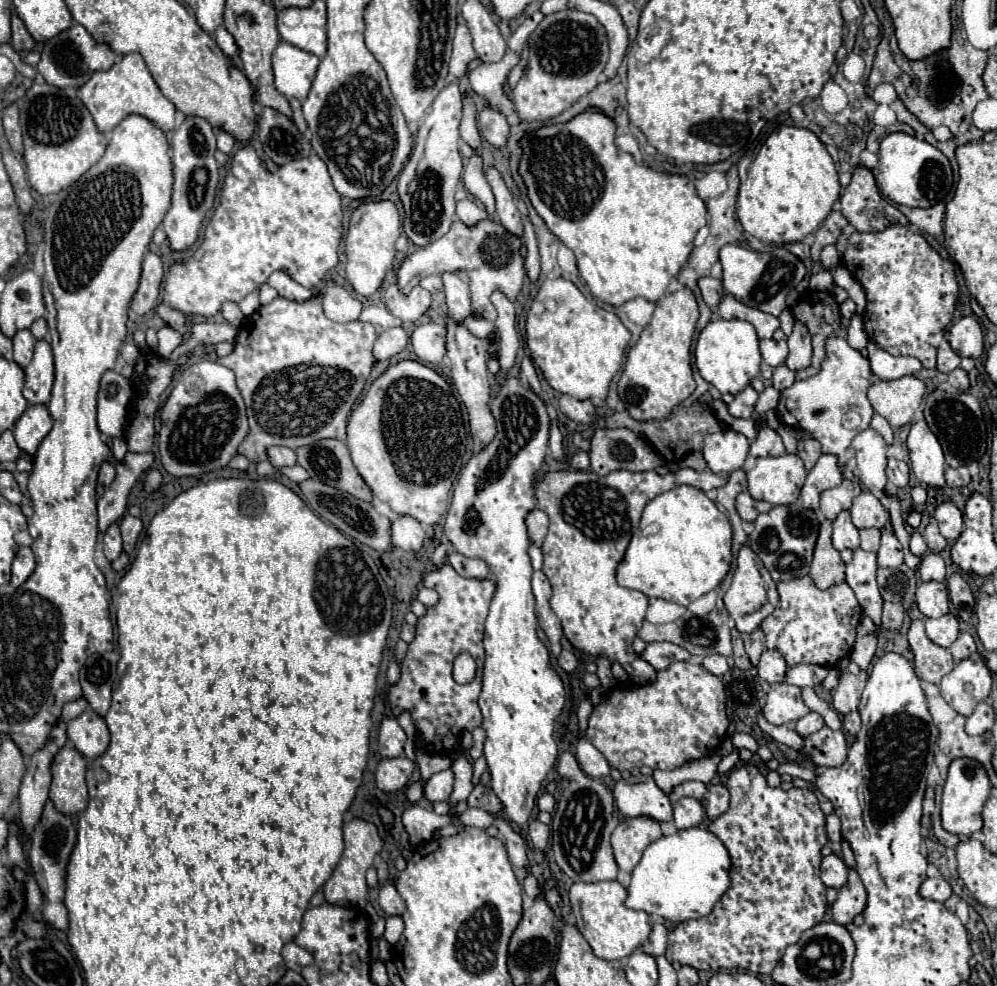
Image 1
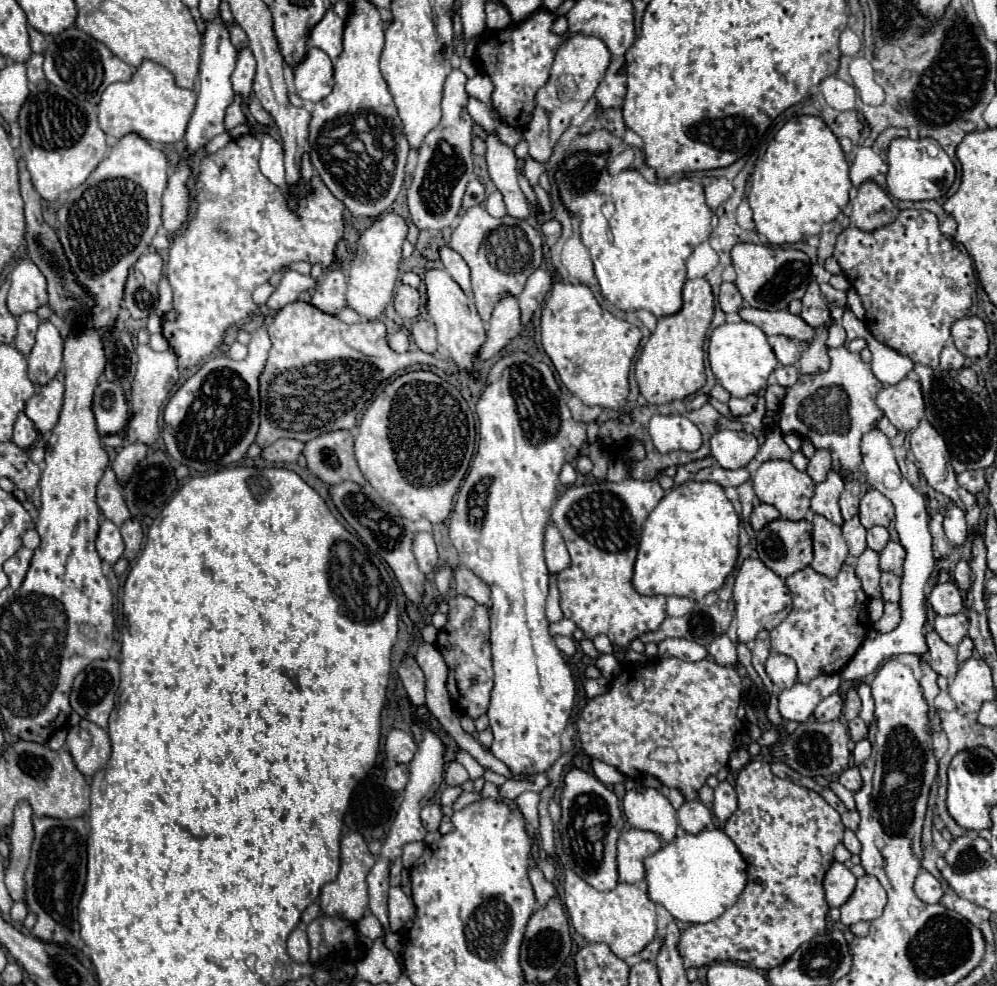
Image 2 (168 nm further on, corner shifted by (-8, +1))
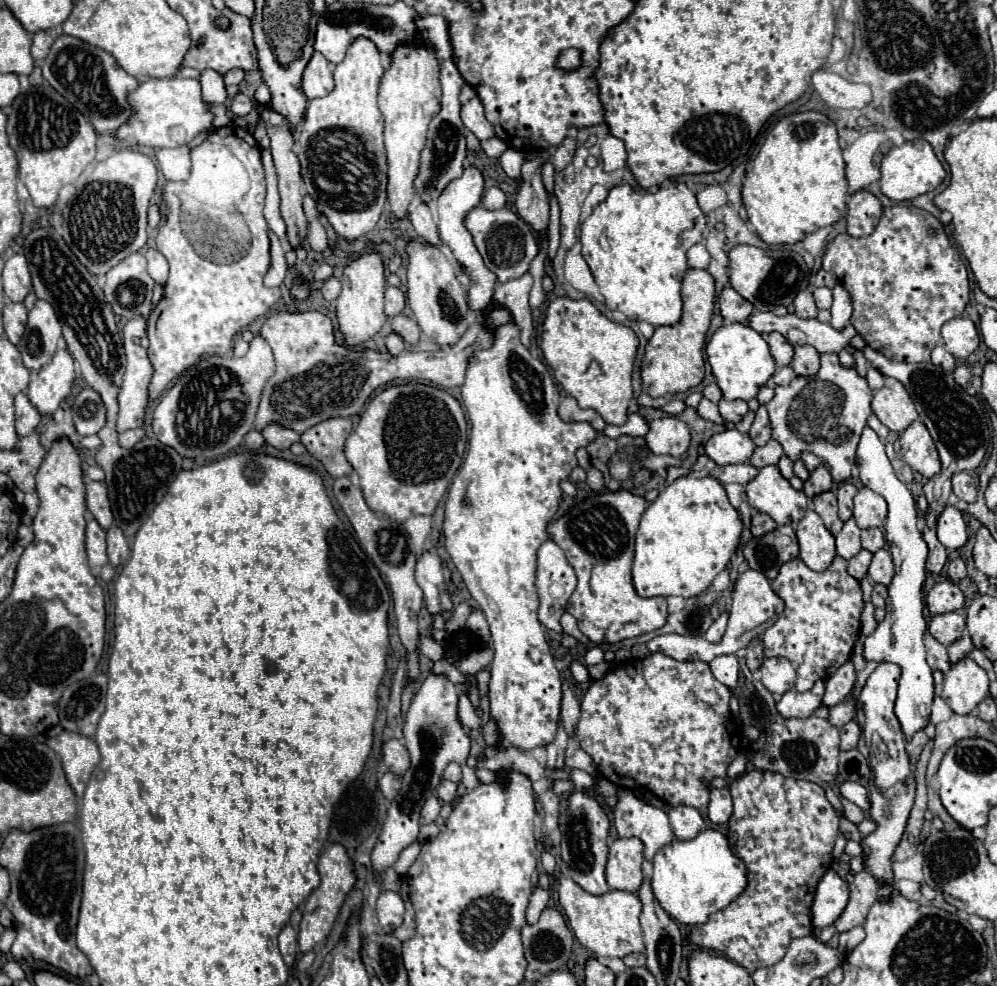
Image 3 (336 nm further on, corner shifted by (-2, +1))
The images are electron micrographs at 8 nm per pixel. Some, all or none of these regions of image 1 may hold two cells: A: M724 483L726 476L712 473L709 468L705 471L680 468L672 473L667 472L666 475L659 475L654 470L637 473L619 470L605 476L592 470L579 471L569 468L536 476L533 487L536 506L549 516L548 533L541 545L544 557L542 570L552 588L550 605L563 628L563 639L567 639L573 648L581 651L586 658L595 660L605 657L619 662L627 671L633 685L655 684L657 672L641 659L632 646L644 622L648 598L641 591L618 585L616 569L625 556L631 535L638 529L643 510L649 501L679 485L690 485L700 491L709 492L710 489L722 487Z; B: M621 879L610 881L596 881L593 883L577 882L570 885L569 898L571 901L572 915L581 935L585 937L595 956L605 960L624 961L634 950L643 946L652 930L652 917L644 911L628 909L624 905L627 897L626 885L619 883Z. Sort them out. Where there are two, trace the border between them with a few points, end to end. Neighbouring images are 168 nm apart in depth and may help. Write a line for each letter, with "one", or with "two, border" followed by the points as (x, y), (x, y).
A: one
B: one

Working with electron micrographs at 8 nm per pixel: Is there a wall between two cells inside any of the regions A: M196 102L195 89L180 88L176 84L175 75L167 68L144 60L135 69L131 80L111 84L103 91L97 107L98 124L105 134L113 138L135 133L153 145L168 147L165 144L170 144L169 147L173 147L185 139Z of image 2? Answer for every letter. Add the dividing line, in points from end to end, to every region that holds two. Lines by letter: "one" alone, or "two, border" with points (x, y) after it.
A: one

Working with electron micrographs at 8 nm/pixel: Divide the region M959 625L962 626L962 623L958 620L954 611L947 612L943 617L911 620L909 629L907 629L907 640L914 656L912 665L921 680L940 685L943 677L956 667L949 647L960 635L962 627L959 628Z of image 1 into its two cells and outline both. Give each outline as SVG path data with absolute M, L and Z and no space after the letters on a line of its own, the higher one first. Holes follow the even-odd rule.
M954 611L947 612L943 617L924 618L926 634L933 643L949 648L960 635L962 627L961 621L958 620Z
M911 620L907 640L914 656L912 665L921 680L940 685L943 677L956 667L949 648L943 648L927 637L924 620Z

